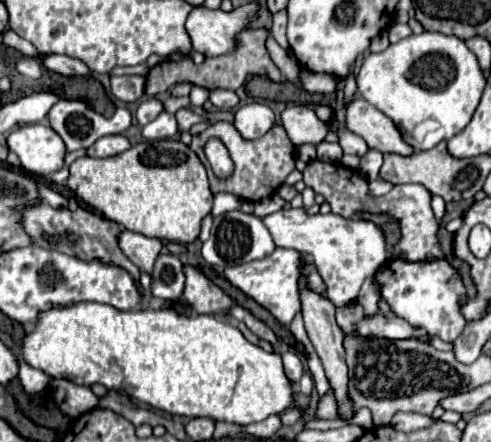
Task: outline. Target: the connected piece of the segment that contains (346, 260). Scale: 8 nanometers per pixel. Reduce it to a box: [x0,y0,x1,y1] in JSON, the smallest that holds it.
[264,209,386,307]

